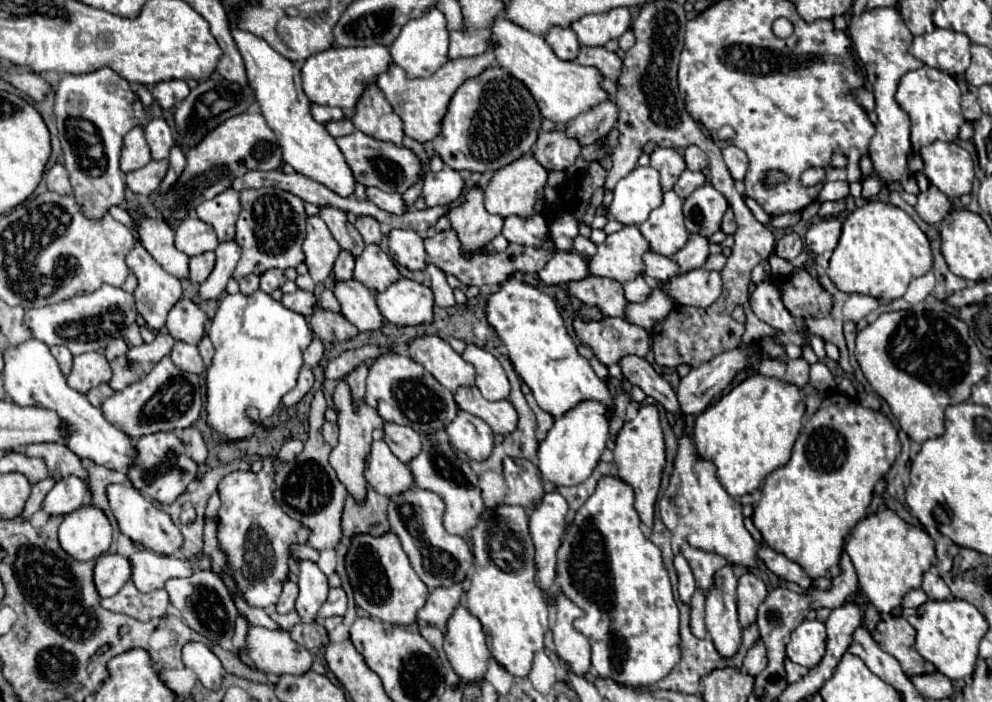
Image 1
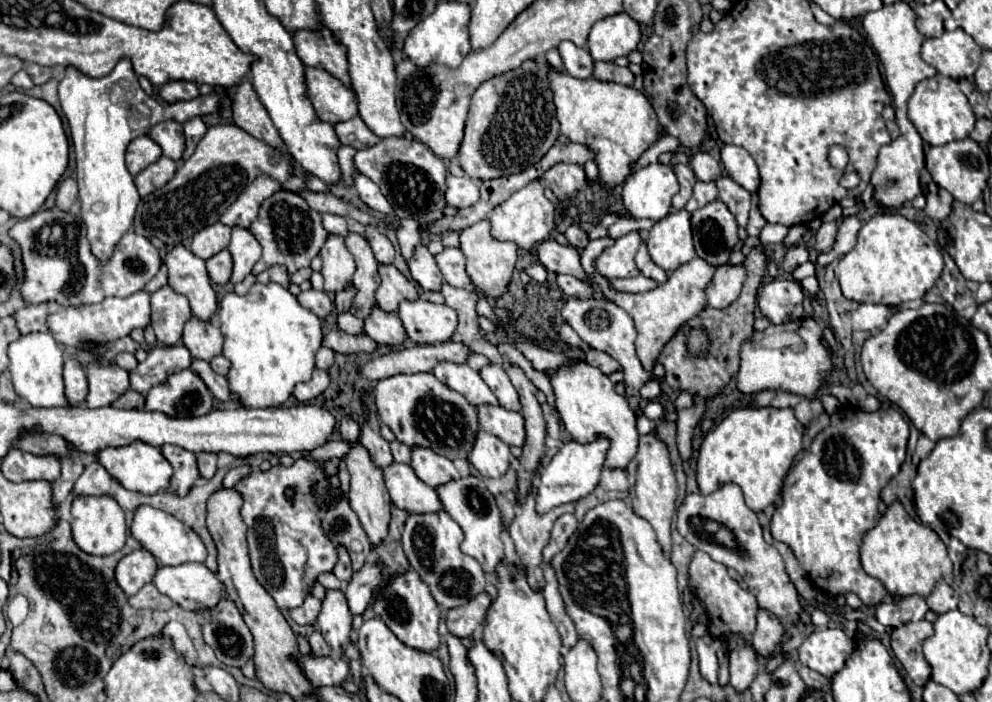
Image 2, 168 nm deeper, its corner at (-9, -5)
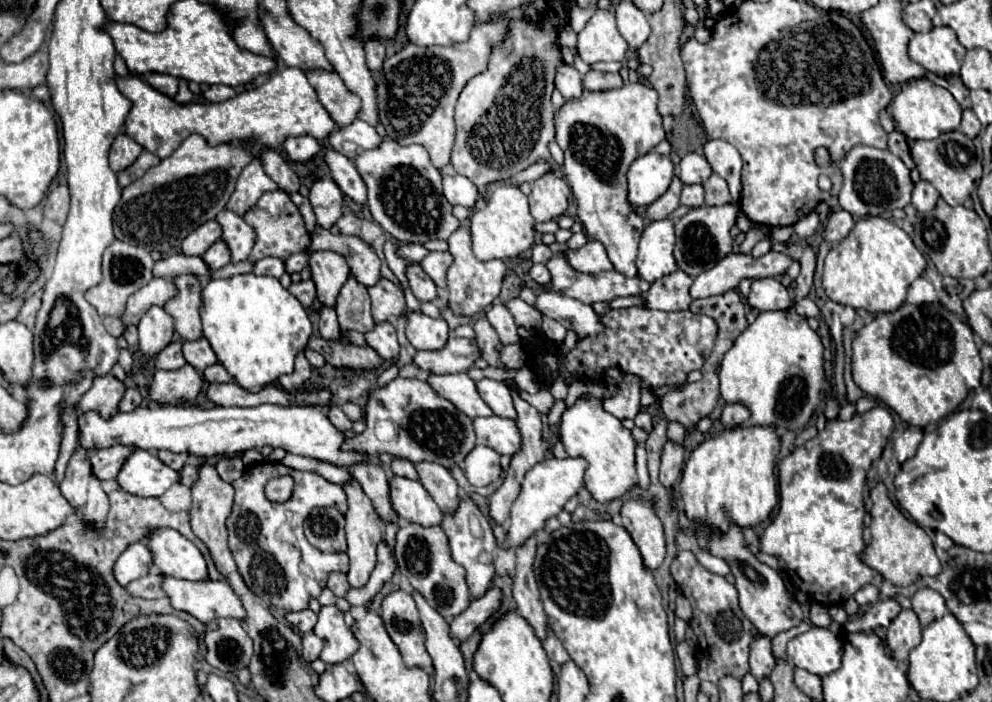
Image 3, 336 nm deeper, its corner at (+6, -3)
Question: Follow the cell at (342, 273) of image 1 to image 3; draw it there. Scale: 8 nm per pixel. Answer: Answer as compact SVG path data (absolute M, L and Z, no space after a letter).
M323 308L321 310L319 332L321 332L321 338L325 338L325 340L339 340L341 338L339 324L337 324L337 314L335 314L333 308Z

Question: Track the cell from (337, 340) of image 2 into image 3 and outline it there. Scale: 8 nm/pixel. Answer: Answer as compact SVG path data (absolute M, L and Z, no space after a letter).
M311 338L309 348L323 354L323 358L333 368L349 368L357 372L369 372L377 370L383 364L383 358L369 346L359 348L355 344L343 344L343 342L331 342L323 338Z

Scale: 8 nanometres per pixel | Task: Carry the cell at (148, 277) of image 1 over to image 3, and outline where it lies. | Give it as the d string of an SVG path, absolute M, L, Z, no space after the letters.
M149 308L139 322L139 350L153 358L173 340L173 318L163 308Z

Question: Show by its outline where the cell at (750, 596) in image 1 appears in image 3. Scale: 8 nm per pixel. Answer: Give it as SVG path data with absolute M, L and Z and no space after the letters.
M759 636L759 638L751 644L749 664L751 664L751 674L755 676L757 682L769 678L771 670L775 668L775 658L773 658L773 654L771 654L771 640L769 640L767 636Z

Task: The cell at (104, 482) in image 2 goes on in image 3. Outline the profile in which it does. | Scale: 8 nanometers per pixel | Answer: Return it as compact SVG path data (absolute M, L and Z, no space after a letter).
M109 446L109 448L101 448L89 454L89 460L93 464L93 474L99 480L109 480L115 478L117 472L121 470L121 466L125 464L125 460L135 452L135 446Z

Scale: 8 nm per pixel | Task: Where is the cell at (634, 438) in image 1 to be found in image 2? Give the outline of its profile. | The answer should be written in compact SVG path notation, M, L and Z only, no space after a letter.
M648 432L640 436L640 446L632 462L626 466L628 482L630 482L630 500L636 514L646 518L652 528L656 530L658 542L664 552L670 550L670 524L674 516L674 504L676 504L676 476L670 462L668 446L658 438L656 432Z

